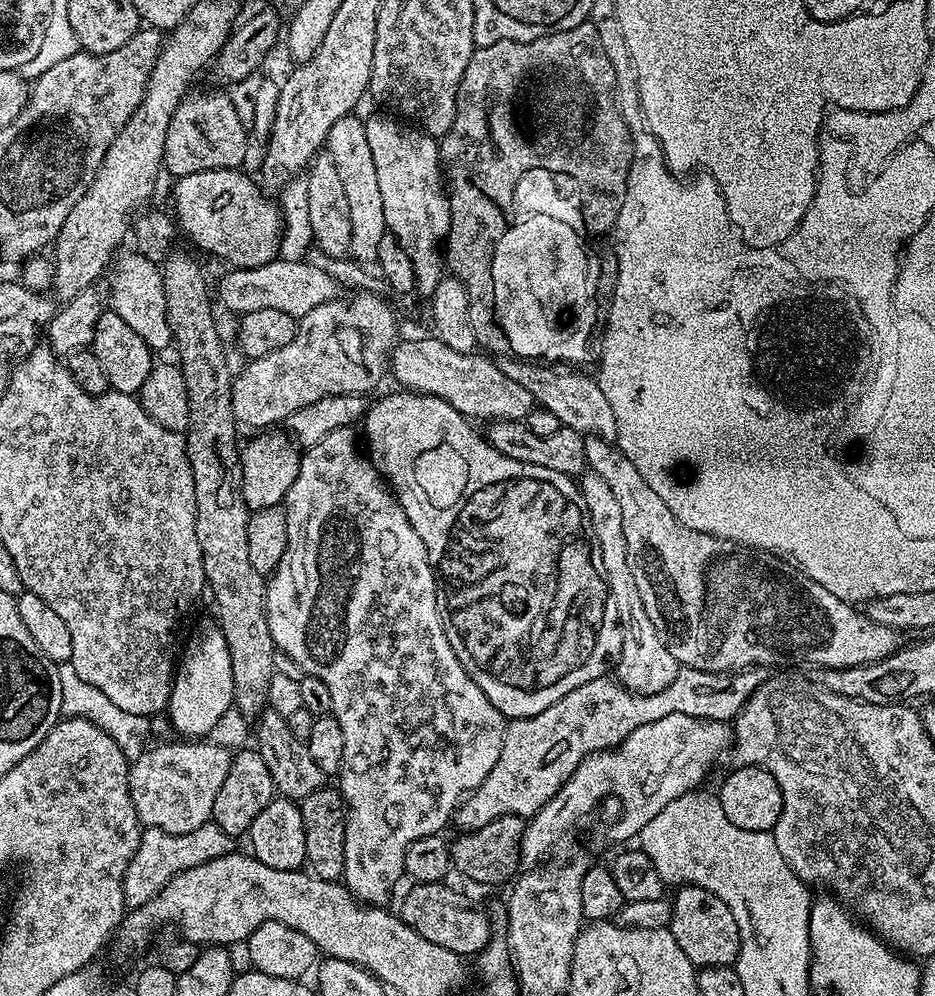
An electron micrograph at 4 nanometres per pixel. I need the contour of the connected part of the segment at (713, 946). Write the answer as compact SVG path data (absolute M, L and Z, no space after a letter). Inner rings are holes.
M686 884L675 889L676 896L671 897L672 923L670 931L674 934L674 942L682 946L682 954L690 958L697 969L710 966L735 965L740 953L740 931L738 922L734 922L734 914L722 898L710 894L710 890Z

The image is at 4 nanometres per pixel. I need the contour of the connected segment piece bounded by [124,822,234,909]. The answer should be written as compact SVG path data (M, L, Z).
M206 823L198 826L198 830L190 830L190 834L170 834L166 830L144 828L140 833L138 850L134 858L126 866L124 875L124 903L129 909L141 908L150 898L154 898L178 874L190 870L194 866L202 866L202 862L210 862L214 858L222 858L233 851L233 837L226 835L218 825Z

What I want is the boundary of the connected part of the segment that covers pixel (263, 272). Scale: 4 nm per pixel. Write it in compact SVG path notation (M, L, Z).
M281 258L271 260L266 266L257 268L237 268L229 271L229 276L220 280L220 296L224 304L235 314L254 310L283 310L297 318L310 314L316 306L337 299L338 283L334 277L316 267L315 263L286 261Z

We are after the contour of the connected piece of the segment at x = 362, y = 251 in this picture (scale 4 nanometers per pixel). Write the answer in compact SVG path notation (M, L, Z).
M356 114L338 118L334 126L330 126L326 151L330 158L334 158L338 178L342 178L342 186L346 189L346 198L350 205L351 259L364 266L371 265L378 258L378 242L382 242L382 238L388 232L388 226L383 213L382 195L378 188L373 155L370 154L370 146L367 145L364 120Z

